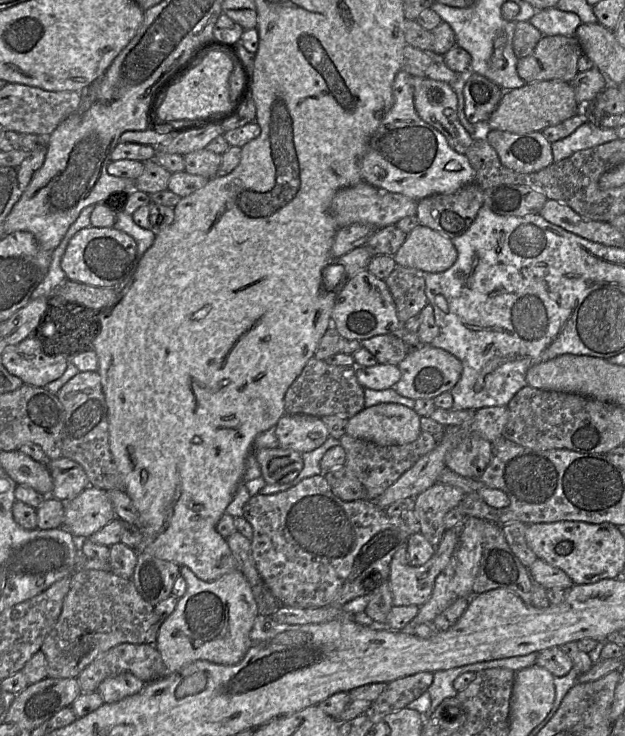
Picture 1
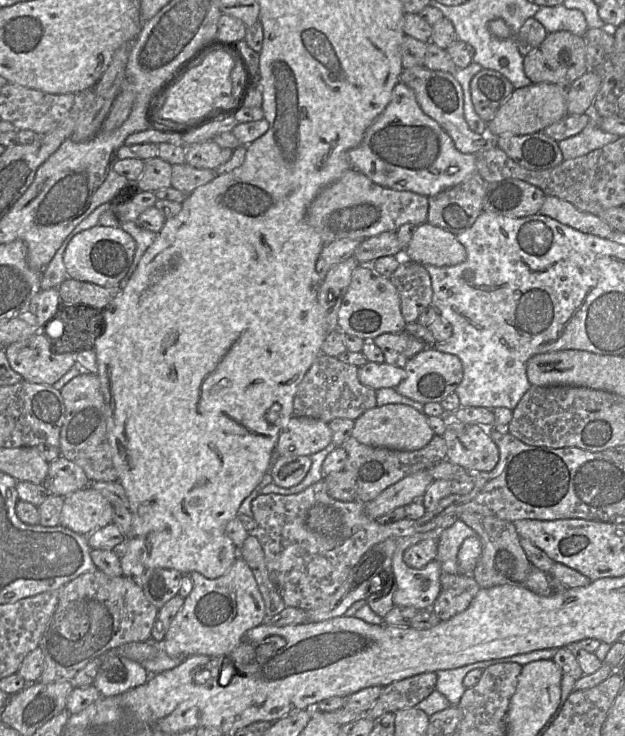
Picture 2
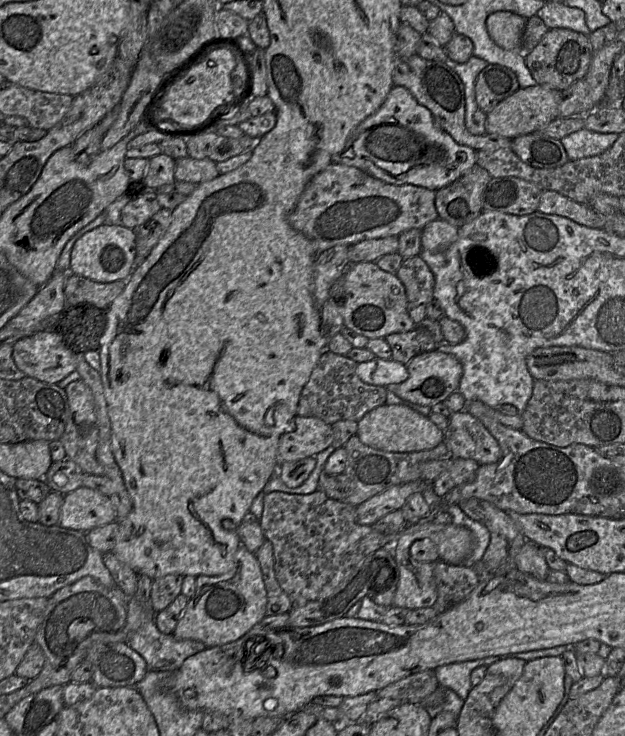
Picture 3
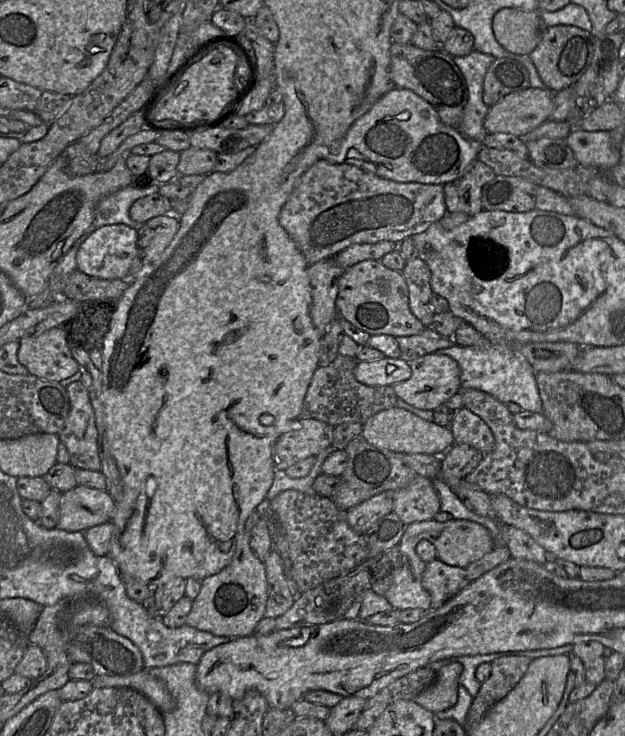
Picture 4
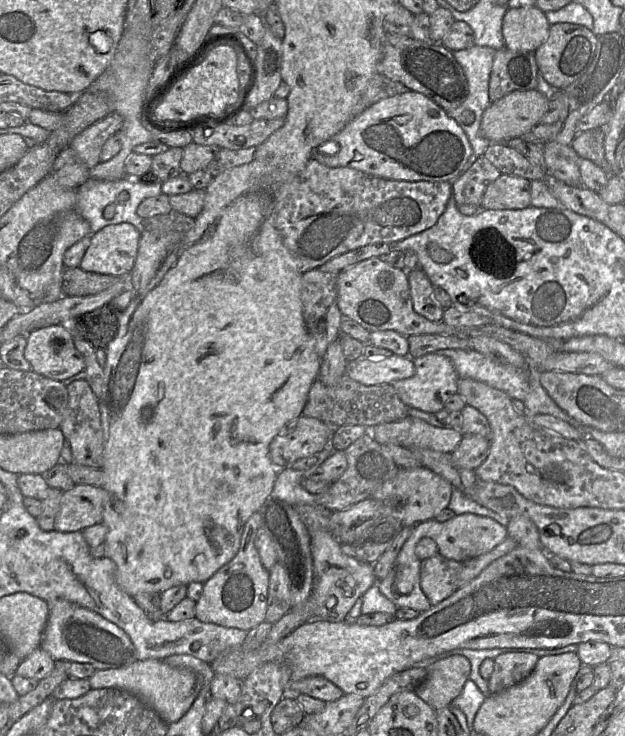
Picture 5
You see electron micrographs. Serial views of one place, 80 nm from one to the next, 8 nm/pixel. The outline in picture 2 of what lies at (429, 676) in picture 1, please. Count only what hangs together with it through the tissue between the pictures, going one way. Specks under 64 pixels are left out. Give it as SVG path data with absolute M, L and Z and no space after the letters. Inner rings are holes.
M426 672L393 682L382 689L365 716L376 720L386 713L415 707L435 690L436 682L435 672Z

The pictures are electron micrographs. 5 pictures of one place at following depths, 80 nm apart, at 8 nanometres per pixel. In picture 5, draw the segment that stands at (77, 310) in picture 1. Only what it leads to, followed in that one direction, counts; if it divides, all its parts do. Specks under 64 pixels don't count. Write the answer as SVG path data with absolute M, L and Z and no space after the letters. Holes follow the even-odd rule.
M107 303L74 318L79 333L94 347L105 349L115 338L119 328L119 310Z

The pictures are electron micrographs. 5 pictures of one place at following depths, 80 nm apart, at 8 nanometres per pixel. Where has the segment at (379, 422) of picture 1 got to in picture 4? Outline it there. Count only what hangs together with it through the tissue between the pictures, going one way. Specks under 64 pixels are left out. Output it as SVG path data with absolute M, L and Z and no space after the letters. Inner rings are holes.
M399 407L382 410L370 417L362 428L361 435L367 442L378 449L386 449L396 453L421 453L441 456L455 444L449 427L441 427L434 422Z

